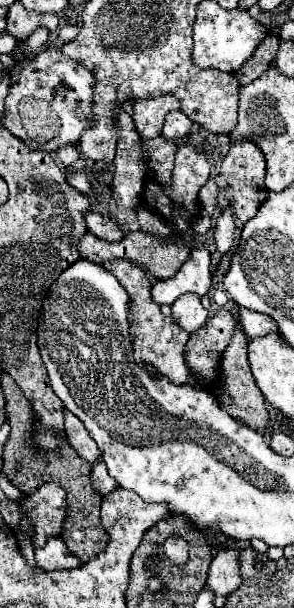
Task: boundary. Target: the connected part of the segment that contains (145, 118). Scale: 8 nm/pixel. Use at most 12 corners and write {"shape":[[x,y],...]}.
{"shape":[[169,94],[135,100],[133,120],[143,140],[161,136],[165,114],[179,110]]}

